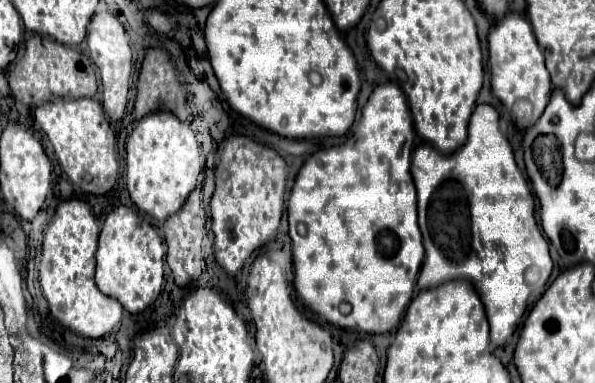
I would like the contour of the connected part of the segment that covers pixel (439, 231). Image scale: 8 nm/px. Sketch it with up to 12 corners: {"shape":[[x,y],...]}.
{"shape":[[490,104],[412,156],[418,288],[468,280],[502,346],[552,274]]}

